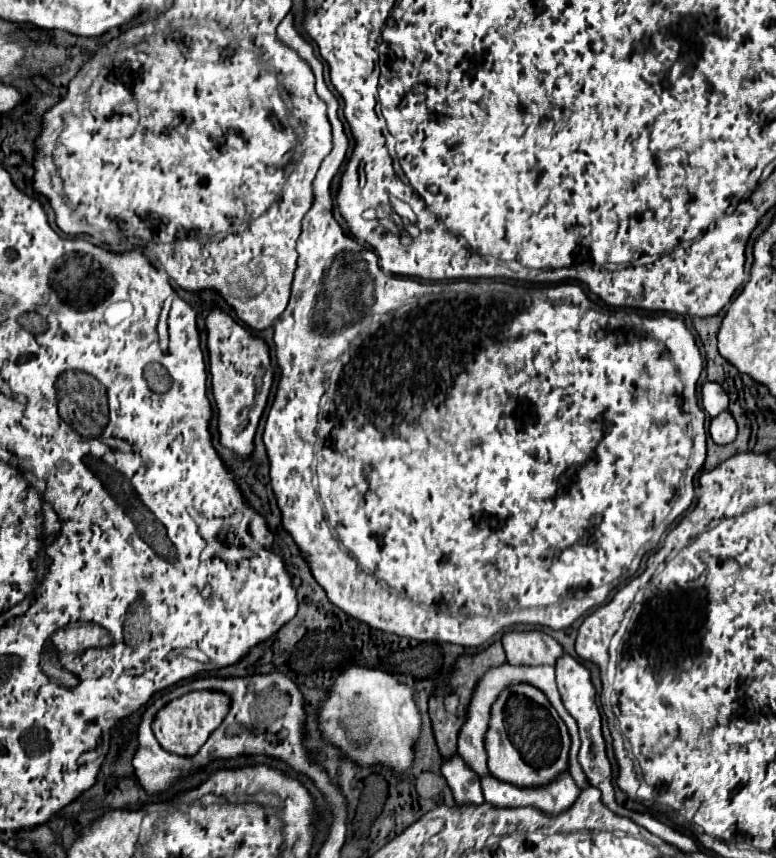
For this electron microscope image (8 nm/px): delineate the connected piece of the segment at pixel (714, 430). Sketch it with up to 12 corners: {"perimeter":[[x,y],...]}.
{"perimeter":[[722,412],[710,424],[710,436],[722,446],[736,440],[736,422]]}

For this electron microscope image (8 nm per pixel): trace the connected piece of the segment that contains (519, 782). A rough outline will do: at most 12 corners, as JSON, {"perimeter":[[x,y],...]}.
{"perimeter":[[530,684],[492,706],[488,768],[518,788],[568,770],[570,736]]}

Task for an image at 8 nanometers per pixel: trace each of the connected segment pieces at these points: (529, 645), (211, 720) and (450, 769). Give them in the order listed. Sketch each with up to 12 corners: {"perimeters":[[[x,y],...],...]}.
{"perimeters":[[[508,632],[514,666],[556,666],[562,646],[544,632]],[[190,692],[152,728],[166,752],[196,756],[228,714],[222,692]],[[460,760],[442,764],[442,776],[454,802],[478,806],[484,802],[478,776]]]}

